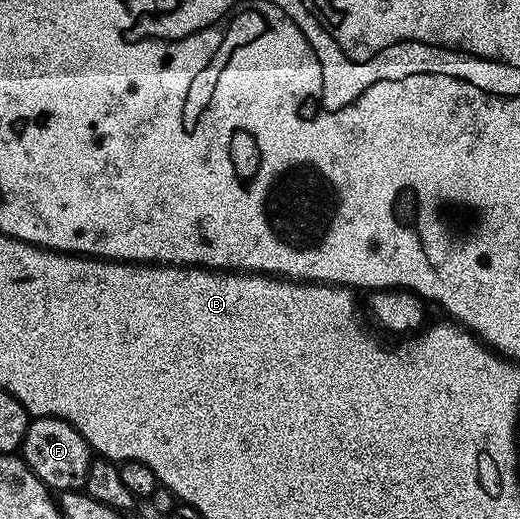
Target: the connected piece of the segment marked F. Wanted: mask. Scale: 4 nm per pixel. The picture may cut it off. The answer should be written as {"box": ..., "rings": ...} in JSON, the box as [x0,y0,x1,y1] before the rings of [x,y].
{"box":[20,415,96,493],"rings":[[[43,415],[31,418],[24,433],[20,457],[51,492],[61,493],[85,488],[88,469],[96,455],[89,441],[71,423],[63,419],[54,419],[51,415]]]}

